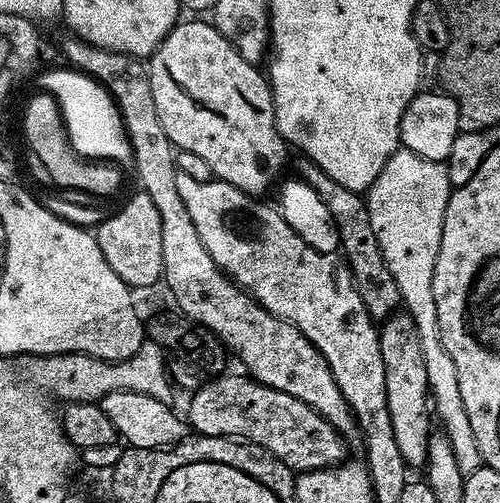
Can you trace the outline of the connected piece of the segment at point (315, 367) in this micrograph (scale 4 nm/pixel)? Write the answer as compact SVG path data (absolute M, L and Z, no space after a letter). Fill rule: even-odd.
M67 36L67 41L62 45L62 53L67 57L69 64L75 70L81 71L88 77L93 77L99 85L110 92L110 98L118 105L118 113L122 116L122 125L126 128L126 137L130 140L130 150L134 153L132 170L138 176L141 192L156 203L156 211L160 211L160 235L164 243L164 263L162 275L164 285L170 288L174 301L179 310L199 321L204 327L208 327L217 335L222 344L231 354L234 353L242 360L242 365L247 374L261 385L272 387L276 391L284 391L315 409L318 414L332 427L342 434L343 438L358 437L360 430L358 422L354 419L354 413L348 407L336 379L332 375L330 365L320 355L320 351L305 337L292 323L272 315L256 298L250 296L226 276L218 265L208 255L204 243L200 243L200 235L196 235L196 227L192 227L192 219L188 219L188 211L176 191L176 150L173 143L164 135L164 127L160 127L160 115L156 115L156 103L152 100L152 87L147 66L137 57L129 57L127 53L117 53L90 45L86 41L80 41L77 37Z

